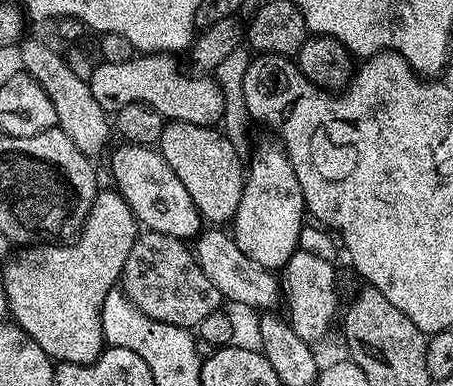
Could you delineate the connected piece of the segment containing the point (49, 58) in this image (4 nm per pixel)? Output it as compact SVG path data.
M26 39L21 42L21 49L21 68L29 77L36 79L36 83L44 87L48 99L52 99L52 107L56 110L58 120L57 128L62 129L64 135L72 139L72 143L76 143L76 147L85 157L97 158L97 153L111 144L109 141L110 133L112 137L112 121L102 110L100 103L96 103L96 95L92 95L90 82L79 79L72 71L72 67L68 67L65 56L61 52L57 53L46 41Z

